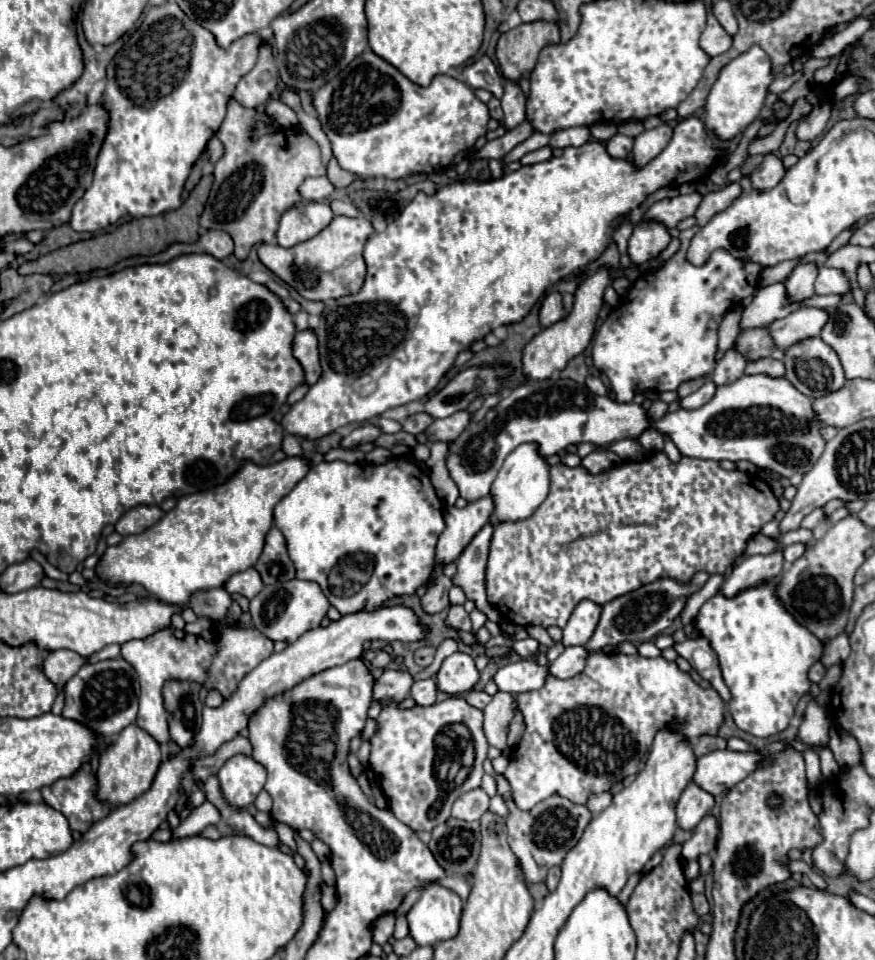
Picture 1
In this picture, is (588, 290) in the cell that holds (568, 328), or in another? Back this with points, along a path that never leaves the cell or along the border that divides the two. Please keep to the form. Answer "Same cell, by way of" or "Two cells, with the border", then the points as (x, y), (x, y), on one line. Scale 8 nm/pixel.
Same cell, by way of (582, 316)

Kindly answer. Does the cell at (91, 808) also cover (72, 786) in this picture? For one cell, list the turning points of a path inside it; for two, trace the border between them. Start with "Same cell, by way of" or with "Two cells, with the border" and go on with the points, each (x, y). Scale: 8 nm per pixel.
Same cell, by way of (91, 800)

